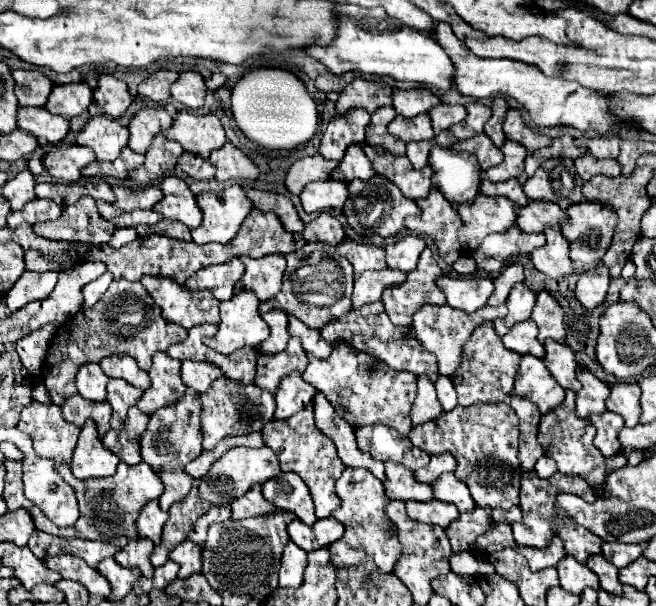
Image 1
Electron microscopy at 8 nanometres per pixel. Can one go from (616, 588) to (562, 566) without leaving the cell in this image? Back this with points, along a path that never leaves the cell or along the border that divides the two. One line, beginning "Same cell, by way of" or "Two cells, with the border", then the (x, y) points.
Two cells, with the border (585, 564), (590, 570), (592, 570), (592, 572), (594, 572), (594, 574), (596, 574), (596, 576), (598, 576), (600, 589)

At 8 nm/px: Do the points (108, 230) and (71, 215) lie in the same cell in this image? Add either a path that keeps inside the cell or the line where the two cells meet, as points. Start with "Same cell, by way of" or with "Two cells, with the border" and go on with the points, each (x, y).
Same cell, by way of (104, 225), (88, 209)

